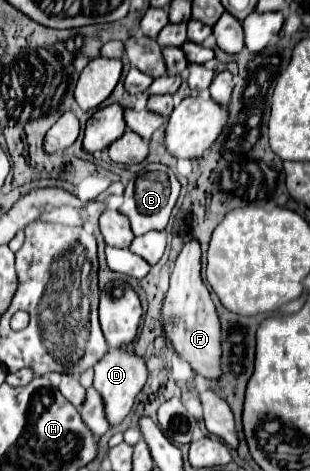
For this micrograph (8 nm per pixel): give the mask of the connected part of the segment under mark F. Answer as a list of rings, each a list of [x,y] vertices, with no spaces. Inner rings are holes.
[[[196,240],[184,244],[180,256],[174,262],[170,288],[162,306],[164,330],[176,350],[184,356],[184,360],[204,378],[220,376],[220,322],[216,316],[216,308],[212,304],[210,292],[200,276],[200,246]],[[168,322],[168,326],[166,326]]]

